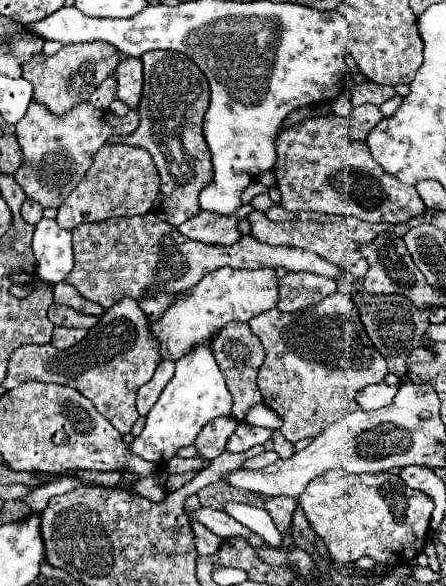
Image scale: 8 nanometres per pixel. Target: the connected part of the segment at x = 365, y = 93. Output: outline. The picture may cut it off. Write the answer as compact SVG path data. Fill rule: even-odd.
M366 80L362 84L354 84L350 90L350 100L352 106L362 106L366 102L372 102L376 106L380 106L382 102L386 102L388 98L392 98L396 92L392 86L386 84L374 84L372 80Z

